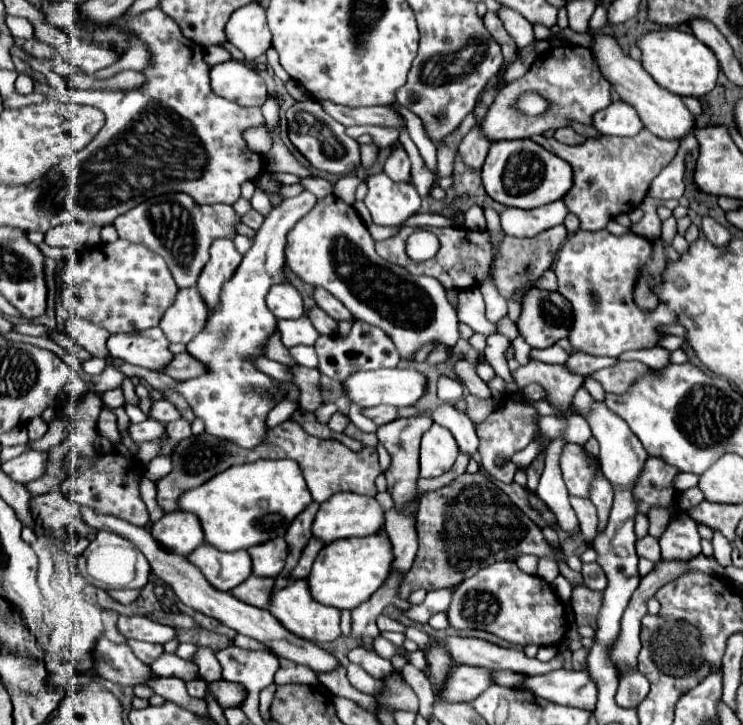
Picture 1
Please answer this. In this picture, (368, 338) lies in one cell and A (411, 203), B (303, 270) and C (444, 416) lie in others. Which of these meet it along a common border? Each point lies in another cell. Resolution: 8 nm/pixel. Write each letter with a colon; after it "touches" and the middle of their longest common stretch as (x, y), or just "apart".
A: apart
B: touches (384, 333)
C: apart

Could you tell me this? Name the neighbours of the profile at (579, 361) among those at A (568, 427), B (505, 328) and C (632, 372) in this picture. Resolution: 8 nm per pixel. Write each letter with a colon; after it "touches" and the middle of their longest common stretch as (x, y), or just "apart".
A: apart
B: apart
C: touches (604, 367)

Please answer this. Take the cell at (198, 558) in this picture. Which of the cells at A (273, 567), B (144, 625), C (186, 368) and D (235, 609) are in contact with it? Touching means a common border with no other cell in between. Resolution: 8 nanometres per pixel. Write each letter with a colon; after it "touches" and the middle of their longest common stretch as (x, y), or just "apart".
A: touches (250, 561)
B: apart
C: apart
D: touches (205, 578)

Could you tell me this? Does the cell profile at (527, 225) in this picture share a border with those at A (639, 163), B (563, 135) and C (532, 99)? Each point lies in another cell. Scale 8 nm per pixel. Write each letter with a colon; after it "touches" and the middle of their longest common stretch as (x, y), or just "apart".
A: touches (566, 205)
B: apart
C: apart

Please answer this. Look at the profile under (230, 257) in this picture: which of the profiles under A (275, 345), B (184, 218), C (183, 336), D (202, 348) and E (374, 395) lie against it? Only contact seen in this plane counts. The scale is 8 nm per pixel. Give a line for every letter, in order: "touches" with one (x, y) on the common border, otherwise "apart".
A: apart
B: touches (209, 255)
C: touches (202, 299)
D: touches (225, 283)
E: apart

